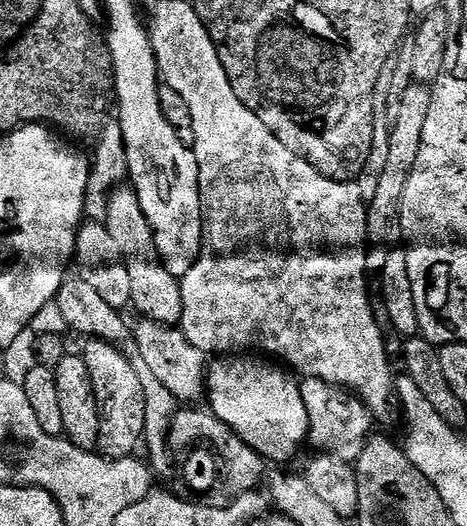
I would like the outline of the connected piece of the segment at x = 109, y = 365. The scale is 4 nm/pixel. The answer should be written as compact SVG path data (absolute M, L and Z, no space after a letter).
M109 343L95 344L95 349L85 350L84 356L88 363L88 371L92 375L92 387L96 391L98 409L102 413L100 419L100 439L98 440L97 452L101 456L111 459L116 457L128 457L135 452L134 448L141 446L144 441L144 421L146 400L144 399L144 387L138 374L138 365L130 362L121 352L121 348Z

